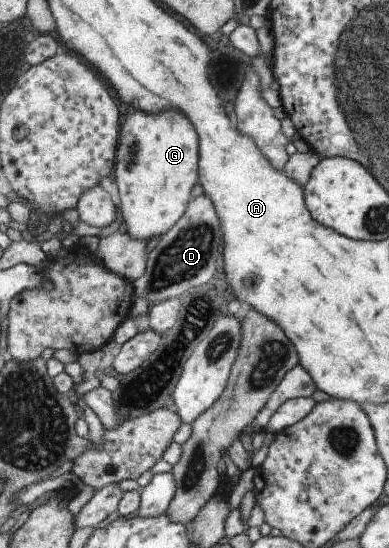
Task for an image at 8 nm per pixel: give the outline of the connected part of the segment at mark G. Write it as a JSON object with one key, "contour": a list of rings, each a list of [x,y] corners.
{"contour":[[[165,111],[159,115],[133,113],[127,121],[122,117],[111,177],[118,189],[119,211],[128,237],[147,242],[151,237],[162,236],[183,215],[191,200],[191,187],[197,179],[197,137],[193,127],[177,111]]]}

